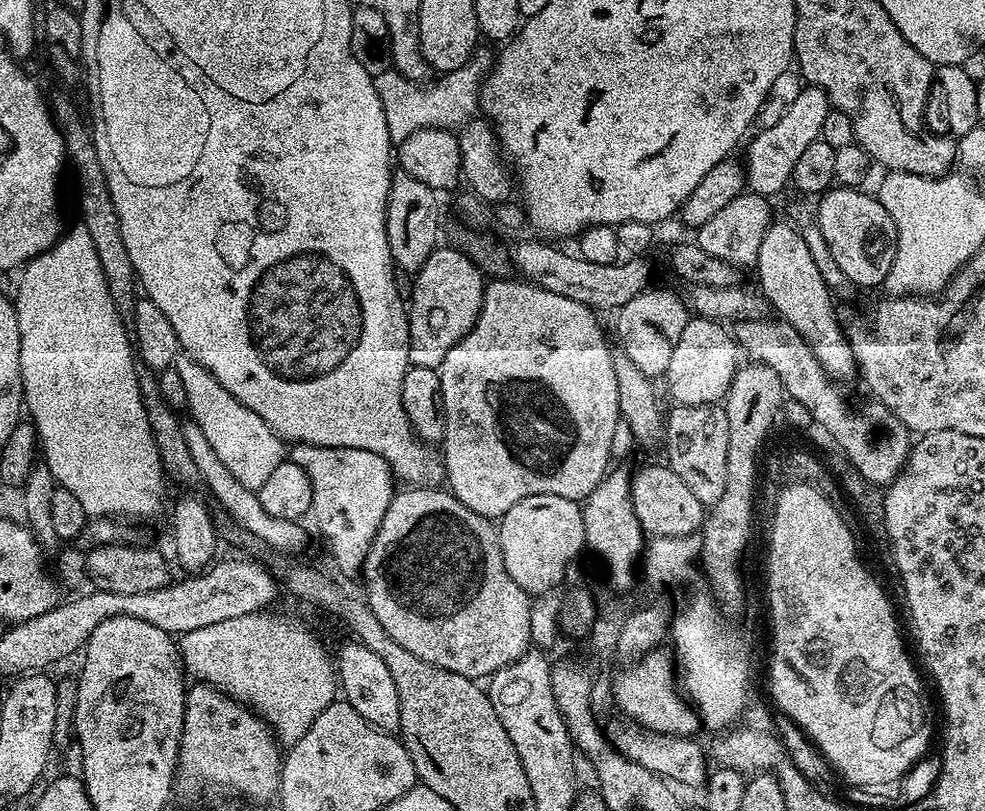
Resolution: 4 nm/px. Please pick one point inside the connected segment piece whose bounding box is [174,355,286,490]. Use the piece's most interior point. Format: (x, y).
(251, 450)

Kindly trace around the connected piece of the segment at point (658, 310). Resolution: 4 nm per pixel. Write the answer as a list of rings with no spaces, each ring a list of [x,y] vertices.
[[[656,287],[630,298],[630,302],[615,313],[616,336],[624,347],[622,355],[630,358],[636,369],[649,378],[663,377],[667,373],[674,346],[678,346],[678,338],[682,338],[682,330],[686,330],[690,319],[690,308],[684,300]]]

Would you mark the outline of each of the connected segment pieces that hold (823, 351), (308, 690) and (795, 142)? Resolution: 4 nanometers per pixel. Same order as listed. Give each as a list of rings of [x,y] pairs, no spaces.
[[[773,222],[768,225],[762,238],[762,246],[758,250],[758,258],[754,271],[760,275],[760,288],[764,300],[770,305],[771,311],[779,319],[784,320],[810,346],[814,358],[826,370],[828,375],[837,382],[845,382],[857,375],[856,359],[852,353],[845,329],[840,328],[840,320],[836,317],[836,308],[832,305],[833,293],[822,282],[822,274],[806,242],[796,233],[796,229],[787,222]]]
[[[263,612],[254,615],[243,615],[239,618],[230,618],[229,621],[214,622],[211,626],[202,626],[196,630],[183,633],[179,637],[178,647],[181,651],[181,660],[184,663],[185,671],[191,677],[194,675],[196,676],[194,677],[195,679],[211,684],[213,687],[220,689],[221,692],[227,693],[233,700],[249,705],[257,715],[263,717],[271,725],[277,735],[277,739],[286,746],[295,744],[298,738],[302,738],[306,734],[306,730],[313,725],[315,718],[318,718],[318,715],[322,714],[322,710],[326,706],[332,704],[338,692],[338,680],[331,659],[329,658],[328,660],[319,640],[302,623],[292,618],[272,616],[270,612]]]
[[[804,86],[789,102],[788,109],[769,128],[762,129],[756,137],[753,135],[747,141],[748,157],[743,157],[742,160],[747,191],[775,198],[784,187],[787,189],[798,157],[810,147],[810,142],[820,139],[822,122],[826,122],[828,111],[830,105],[827,94],[821,88]]]

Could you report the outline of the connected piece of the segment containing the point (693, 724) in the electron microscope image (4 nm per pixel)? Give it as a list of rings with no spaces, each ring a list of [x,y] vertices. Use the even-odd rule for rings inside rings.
[[[653,650],[631,666],[624,666],[612,684],[612,696],[627,719],[641,724],[651,732],[661,732],[667,736],[695,737],[696,727],[702,724],[702,720],[701,717],[700,720],[696,717],[697,709],[682,695],[673,657],[669,653],[668,656],[664,650]]]

